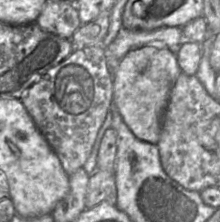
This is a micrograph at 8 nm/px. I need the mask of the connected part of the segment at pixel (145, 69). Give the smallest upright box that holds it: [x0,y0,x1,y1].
[113,45,181,143]

